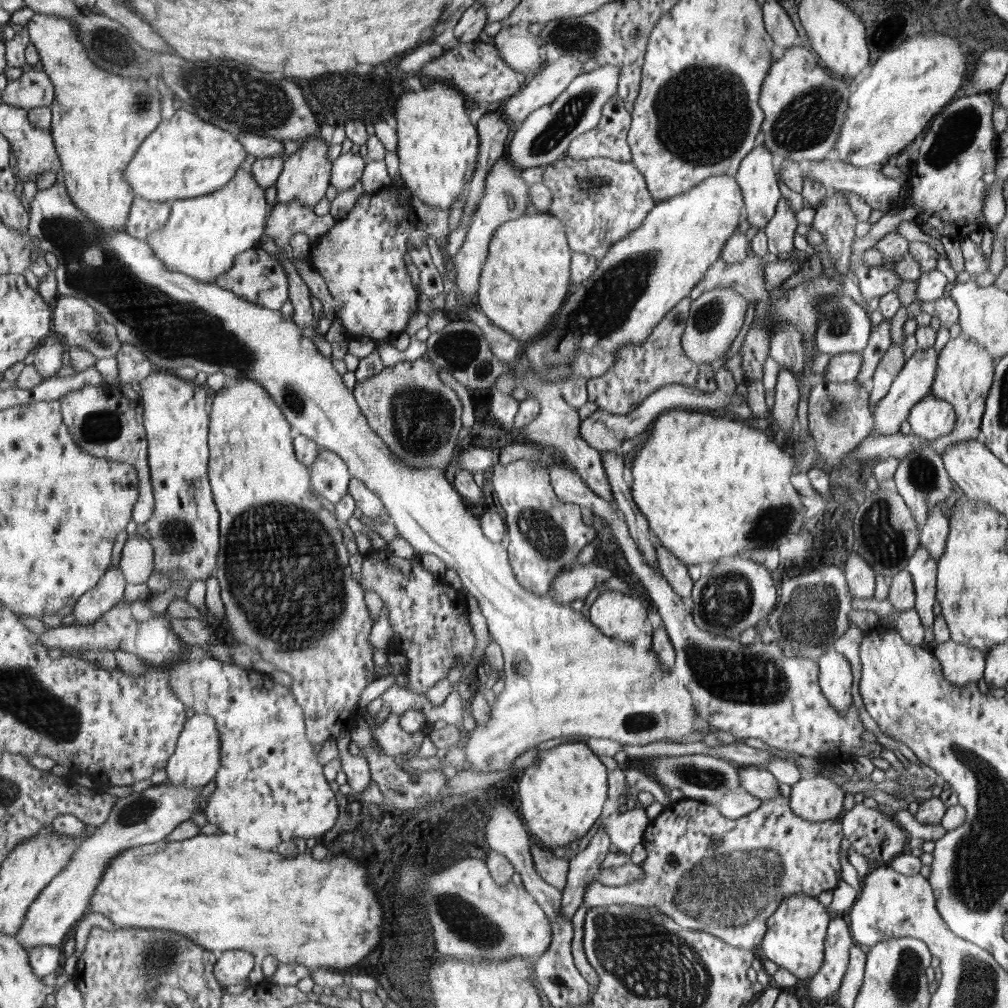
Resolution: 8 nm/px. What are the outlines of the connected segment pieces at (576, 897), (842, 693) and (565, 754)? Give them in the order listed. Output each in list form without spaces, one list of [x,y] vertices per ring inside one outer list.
[[[604,820],[586,849],[569,861],[567,881],[561,898],[562,917],[566,919],[571,920],[578,908],[585,904],[586,887],[598,878],[601,862],[609,854],[611,841],[604,833],[603,823]]]
[[[835,649],[818,658],[822,694],[837,711],[845,713],[852,705],[852,668],[850,661]]]
[[[583,741],[540,751],[532,766],[524,769],[518,784],[521,804],[518,814],[528,828],[529,836],[549,851],[581,840],[602,814],[608,788],[606,776],[606,766]]]

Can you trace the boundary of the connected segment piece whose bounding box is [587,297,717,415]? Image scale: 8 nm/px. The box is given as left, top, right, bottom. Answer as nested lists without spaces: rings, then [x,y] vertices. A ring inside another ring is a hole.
[[[687,297],[679,305],[674,306],[665,318],[657,325],[648,340],[639,345],[626,345],[617,350],[617,361],[602,376],[587,379],[587,395],[598,409],[613,415],[626,415],[637,410],[645,399],[664,386],[679,384],[697,388],[704,392],[717,389],[714,370],[710,363],[692,362],[682,350],[682,335],[685,334],[686,322],[689,319],[690,304]]]

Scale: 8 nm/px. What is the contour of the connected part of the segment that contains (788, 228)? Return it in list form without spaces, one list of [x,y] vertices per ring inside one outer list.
[[[787,199],[778,202],[778,208],[772,220],[763,229],[767,234],[769,252],[779,257],[787,257],[794,248],[794,232],[798,226],[796,213]]]

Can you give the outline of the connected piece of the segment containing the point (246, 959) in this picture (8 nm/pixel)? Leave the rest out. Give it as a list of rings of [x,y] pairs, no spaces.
[[[224,951],[215,965],[215,977],[222,986],[246,983],[255,965],[255,956],[246,951]]]

